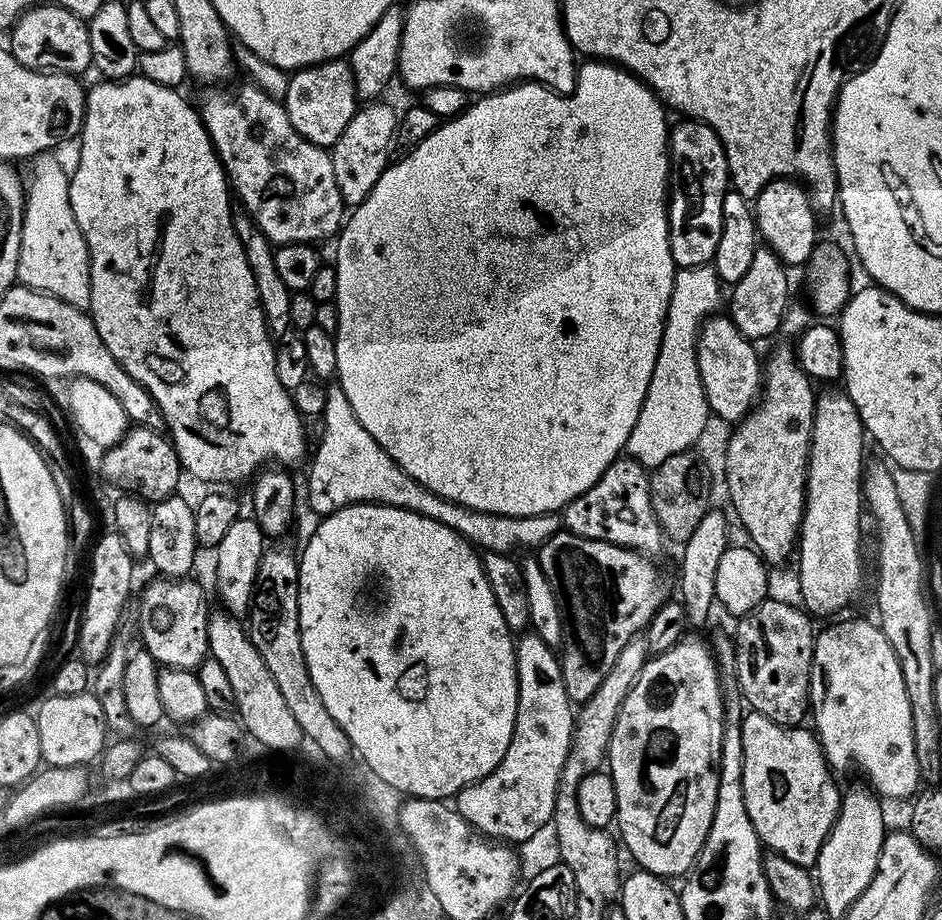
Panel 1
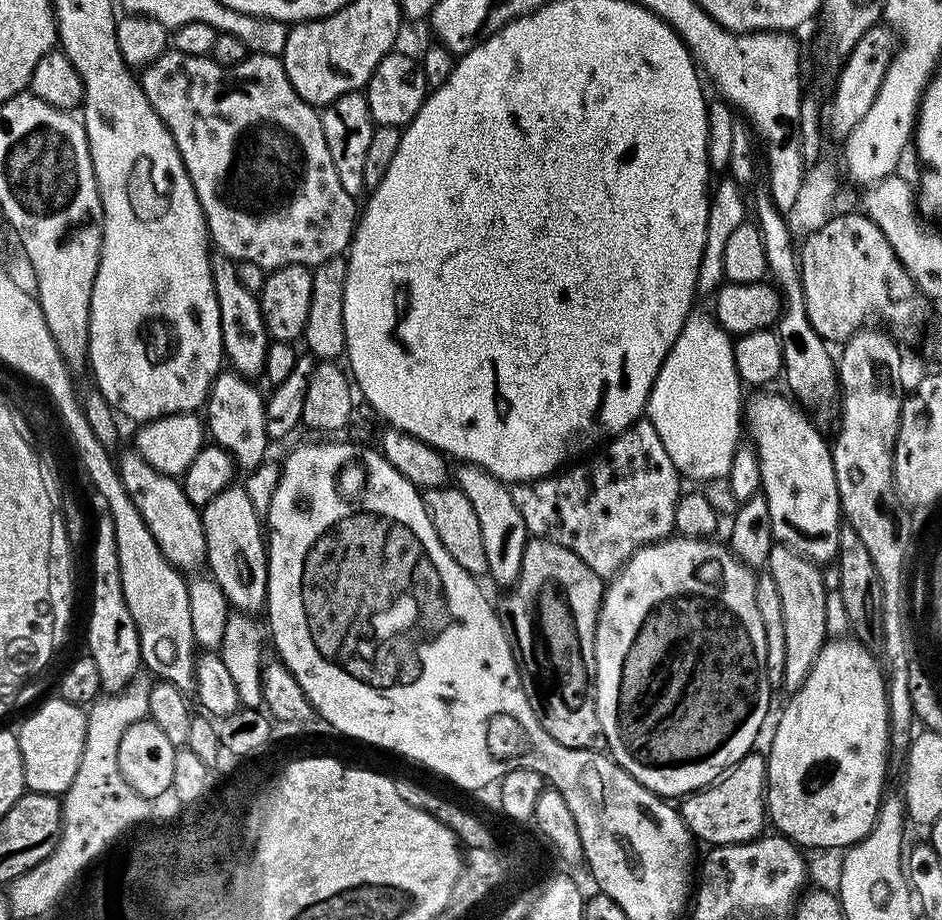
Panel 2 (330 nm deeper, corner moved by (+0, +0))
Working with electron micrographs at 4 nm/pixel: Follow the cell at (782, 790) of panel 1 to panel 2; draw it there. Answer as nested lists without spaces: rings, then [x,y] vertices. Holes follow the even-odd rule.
[[[756,750],[749,752],[715,784],[679,801],[680,816],[697,841],[705,840],[708,846],[748,844],[765,831],[768,766],[765,757],[758,753]]]

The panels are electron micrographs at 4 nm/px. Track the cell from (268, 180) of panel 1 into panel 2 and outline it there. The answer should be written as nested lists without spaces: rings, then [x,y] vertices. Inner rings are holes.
[[[169,50],[149,64],[139,73],[138,79],[150,106],[162,118],[162,122],[170,130],[174,142],[178,146],[178,154],[190,174],[190,182],[198,194],[198,202],[204,211],[204,220],[208,224],[208,234],[213,245],[216,244],[223,255],[237,262],[245,260],[254,262],[266,270],[285,268],[291,264],[307,264],[315,266],[335,256],[344,256],[348,245],[352,243],[352,234],[358,223],[357,197],[346,194],[342,182],[338,182],[338,170],[334,170],[334,162],[330,158],[330,146],[326,146],[326,134],[322,134],[320,112],[311,104],[307,104],[290,86],[290,78],[286,78],[283,59],[267,54],[252,54],[238,66],[224,68],[208,56],[187,56],[175,50]]]

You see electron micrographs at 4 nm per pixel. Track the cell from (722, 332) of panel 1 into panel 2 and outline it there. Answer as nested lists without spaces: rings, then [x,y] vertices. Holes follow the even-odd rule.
[[[772,390],[761,391],[764,392],[761,396],[752,396],[749,400],[747,397],[742,408],[742,420],[746,425],[747,439],[756,449],[760,463],[760,487],[769,507],[772,539],[775,543],[793,548],[799,556],[805,556],[807,560],[824,566],[827,565],[827,560],[828,563],[835,561],[842,523],[832,450],[829,441],[820,437],[821,429],[787,395],[775,396],[768,391]]]

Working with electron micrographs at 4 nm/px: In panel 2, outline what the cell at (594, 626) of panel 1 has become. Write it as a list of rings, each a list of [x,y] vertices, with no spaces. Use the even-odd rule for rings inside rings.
[[[532,538],[522,554],[522,570],[509,591],[513,592],[504,600],[504,608],[509,616],[507,619],[514,633],[514,648],[518,653],[520,687],[523,688],[530,702],[530,710],[534,710],[534,718],[538,718],[544,735],[549,736],[552,742],[562,742],[562,746],[567,748],[600,750],[605,747],[602,726],[596,717],[596,701],[593,699],[594,680],[590,675],[596,623],[605,587],[605,581],[594,574],[594,570],[590,570],[586,562],[582,562],[579,551],[564,548],[552,540]]]

